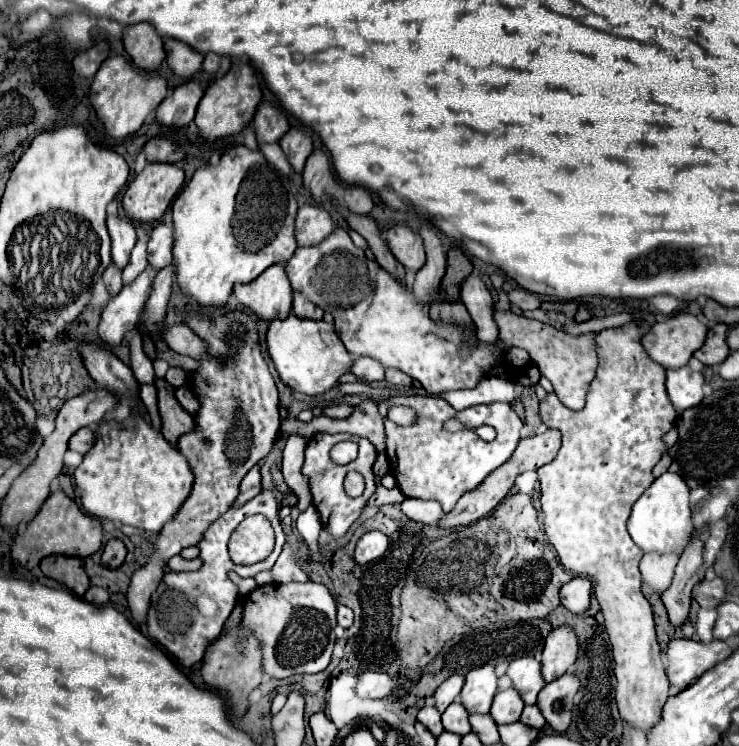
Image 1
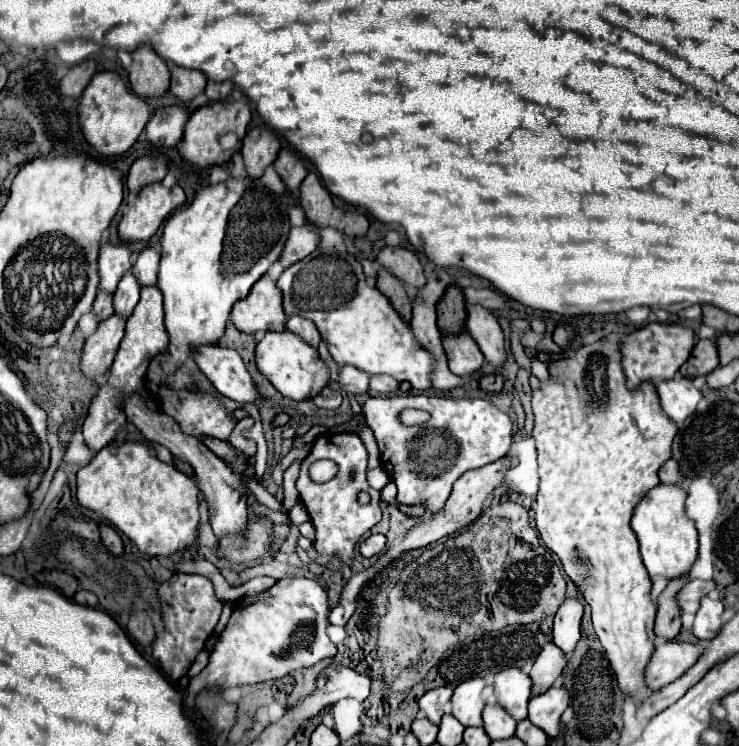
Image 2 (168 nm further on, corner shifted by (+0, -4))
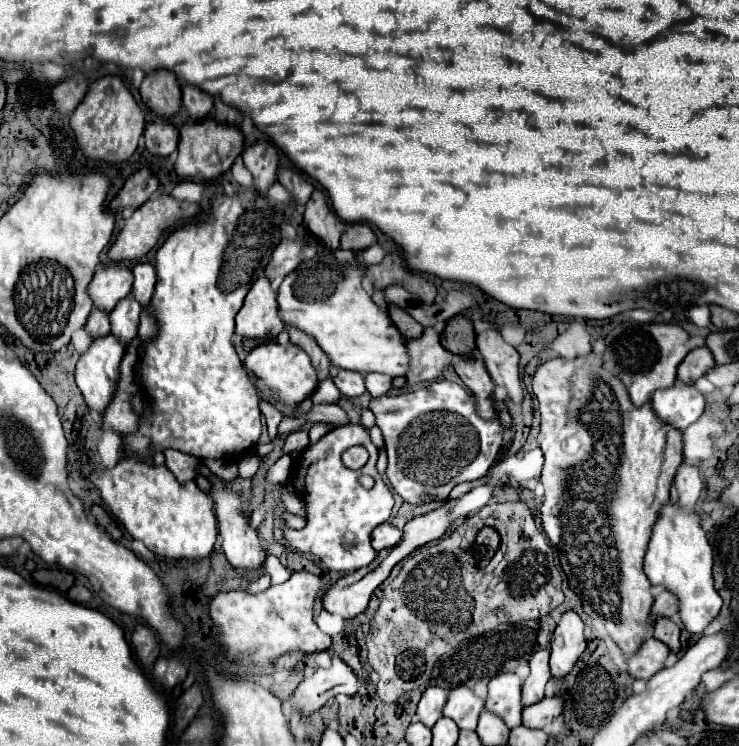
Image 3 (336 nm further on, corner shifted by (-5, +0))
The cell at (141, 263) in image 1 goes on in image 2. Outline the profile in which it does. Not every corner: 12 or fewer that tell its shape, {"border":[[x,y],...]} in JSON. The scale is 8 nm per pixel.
{"border":[[129,270],[121,278],[113,304],[129,316],[139,302],[139,282]]}

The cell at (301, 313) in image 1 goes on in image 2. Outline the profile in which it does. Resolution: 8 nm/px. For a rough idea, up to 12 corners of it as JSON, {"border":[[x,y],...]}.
{"border":[[291,316],[287,328],[309,340],[313,348],[321,342],[321,334],[311,320]]}

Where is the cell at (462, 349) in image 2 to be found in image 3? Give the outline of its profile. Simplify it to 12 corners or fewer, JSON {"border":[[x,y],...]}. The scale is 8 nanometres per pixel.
{"border":[[478,354],[458,356],[456,374],[476,398],[476,412],[496,420],[494,382]]}

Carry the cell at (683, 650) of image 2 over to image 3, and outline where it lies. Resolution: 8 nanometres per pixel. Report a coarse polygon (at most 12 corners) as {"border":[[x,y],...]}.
{"border":[[656,638],[626,658],[632,678],[652,678],[666,668],[670,648]]}

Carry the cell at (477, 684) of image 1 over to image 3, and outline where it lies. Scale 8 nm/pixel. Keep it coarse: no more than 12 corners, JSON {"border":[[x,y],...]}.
{"border":[[468,686],[450,690],[442,714],[476,730],[484,700]]}

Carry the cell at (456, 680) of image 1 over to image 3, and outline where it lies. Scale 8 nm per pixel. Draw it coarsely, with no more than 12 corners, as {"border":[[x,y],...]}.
{"border":[[424,690],[416,716],[426,728],[442,718],[448,690]]}

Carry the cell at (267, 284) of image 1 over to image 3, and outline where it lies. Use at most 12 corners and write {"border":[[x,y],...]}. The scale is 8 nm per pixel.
{"border":[[262,276],[244,298],[236,334],[276,338],[276,292]]}

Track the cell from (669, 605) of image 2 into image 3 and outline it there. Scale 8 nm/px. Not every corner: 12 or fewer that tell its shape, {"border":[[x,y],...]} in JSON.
{"border":[[658,618],[654,638],[660,638],[670,652],[680,652],[680,626]]}

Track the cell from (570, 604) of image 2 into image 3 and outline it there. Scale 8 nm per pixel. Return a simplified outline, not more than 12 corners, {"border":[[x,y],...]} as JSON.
{"border":[[564,612],[550,646],[550,674],[564,678],[586,650],[584,622]]}

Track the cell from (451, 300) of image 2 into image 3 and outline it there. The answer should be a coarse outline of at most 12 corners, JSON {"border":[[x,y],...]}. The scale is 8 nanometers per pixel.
{"border":[[464,316],[448,322],[440,344],[458,356],[474,356],[476,334]]}

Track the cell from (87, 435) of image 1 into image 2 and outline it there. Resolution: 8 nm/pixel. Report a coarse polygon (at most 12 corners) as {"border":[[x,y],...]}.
{"border":[[143,286],[125,338],[89,406],[85,444],[105,448],[127,424],[139,392],[167,348],[163,294]]}

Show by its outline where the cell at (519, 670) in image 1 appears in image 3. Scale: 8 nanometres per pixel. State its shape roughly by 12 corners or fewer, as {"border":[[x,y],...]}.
{"border":[[498,674],[488,684],[484,708],[520,726],[516,674]]}

